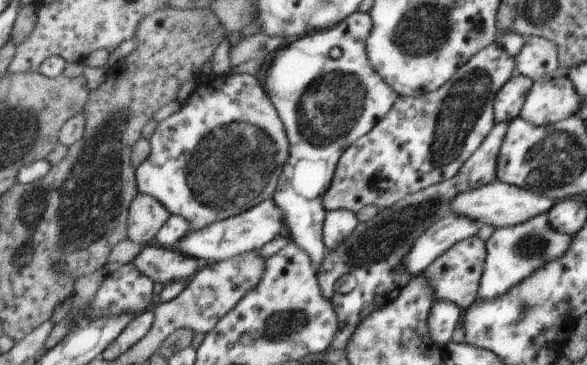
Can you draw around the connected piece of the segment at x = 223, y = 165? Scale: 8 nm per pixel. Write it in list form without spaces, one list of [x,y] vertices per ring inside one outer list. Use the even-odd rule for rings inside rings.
[[[248,74],[224,75],[218,77],[207,77],[204,82],[196,83],[195,90],[180,105],[176,113],[170,115],[157,123],[156,129],[150,138],[151,152],[149,156],[137,167],[137,185],[140,194],[155,197],[169,214],[179,215],[186,219],[190,230],[200,230],[211,223],[219,222],[229,216],[235,216],[268,199],[274,191],[274,185],[278,185],[278,176],[281,174],[288,154],[288,143],[286,131],[281,123],[278,112],[272,105],[271,100],[265,94],[261,78]]]

